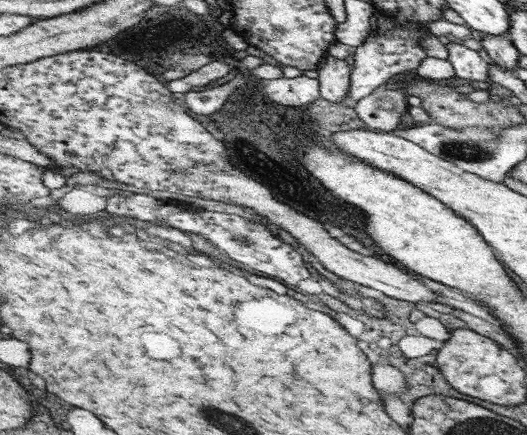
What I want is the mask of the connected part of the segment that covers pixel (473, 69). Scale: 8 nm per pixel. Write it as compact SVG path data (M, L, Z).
M452 39L443 40L448 50L448 61L453 65L455 76L468 81L488 82L488 87L494 87L490 80L490 64L480 56L480 53L466 47L463 43Z

